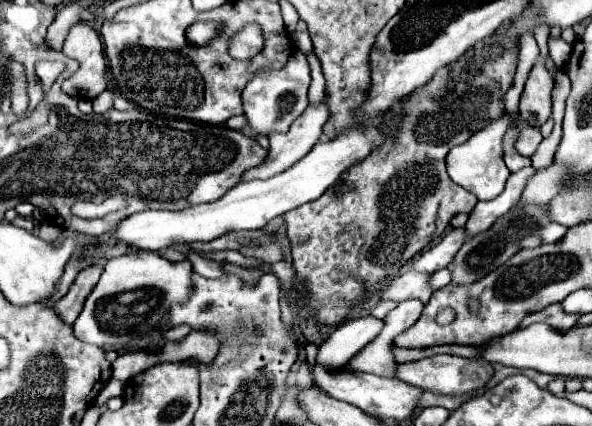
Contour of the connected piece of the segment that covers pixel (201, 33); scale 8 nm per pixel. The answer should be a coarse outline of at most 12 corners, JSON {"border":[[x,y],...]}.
{"border":[[193,23],[187,37],[199,45],[217,33],[215,23]]}

